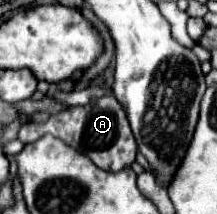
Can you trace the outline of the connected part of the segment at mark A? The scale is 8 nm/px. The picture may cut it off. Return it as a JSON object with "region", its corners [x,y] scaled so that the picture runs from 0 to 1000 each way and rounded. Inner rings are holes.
{"region":[[[484,397],[475,416],[493,425],[475,453],[419,463],[401,491],[346,491],[346,500],[290,509],[290,519],[235,537],[217,556],[217,575],[143,565],[143,575],[97,584],[88,659],[106,659],[124,678],[143,659],[189,650],[207,621],[226,621],[226,631],[281,650],[290,668],[327,678],[336,696],[392,715],[447,780],[465,780],[484,799],[548,799],[548,790],[594,780],[622,752],[631,668],[622,668],[622,640],[604,621],[567,491],[539,472],[512,407]]]}

